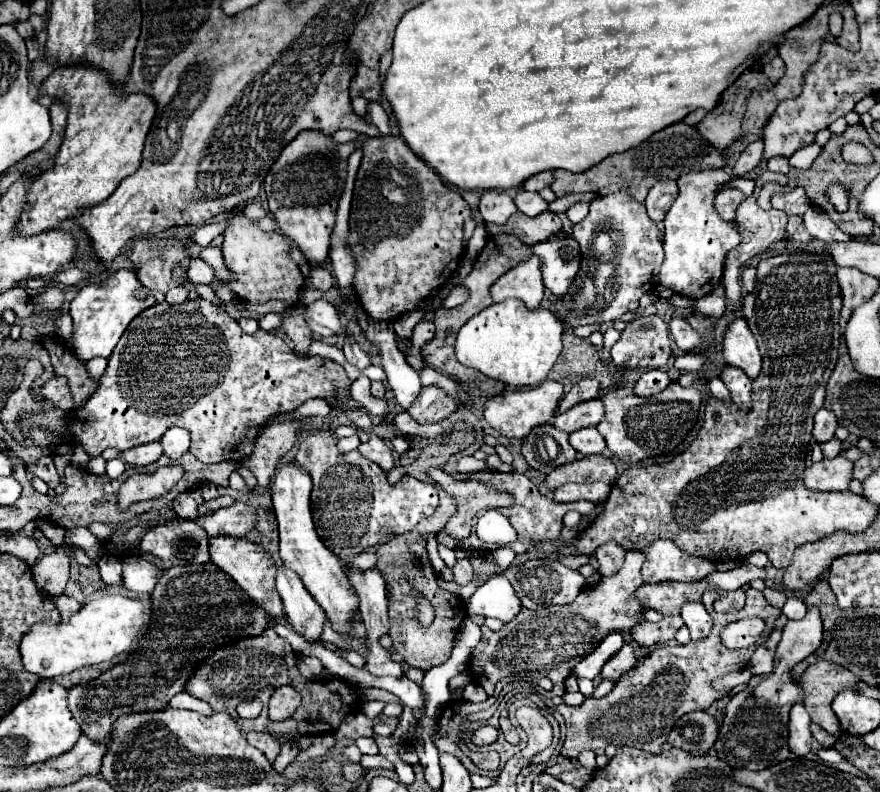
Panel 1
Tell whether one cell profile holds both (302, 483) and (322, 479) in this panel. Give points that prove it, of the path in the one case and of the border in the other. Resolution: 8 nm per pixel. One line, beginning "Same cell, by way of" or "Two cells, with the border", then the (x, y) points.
Two cells, with the border (295, 461), (312, 477), (311, 511), (316, 532), (320, 540), (338, 557)

